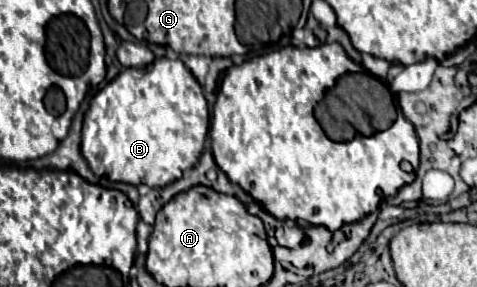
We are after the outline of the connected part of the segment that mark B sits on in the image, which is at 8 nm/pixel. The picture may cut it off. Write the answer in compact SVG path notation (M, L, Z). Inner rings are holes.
M156 58L146 68L124 68L114 78L114 82L110 82L92 98L88 114L84 116L82 156L99 178L110 178L112 182L128 182L134 186L146 184L150 188L166 186L182 178L182 174L198 162L209 129L209 106L192 72L186 70L180 60Z

